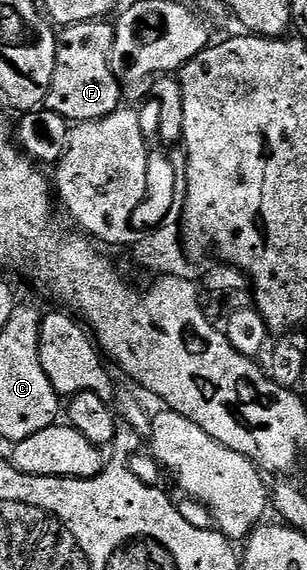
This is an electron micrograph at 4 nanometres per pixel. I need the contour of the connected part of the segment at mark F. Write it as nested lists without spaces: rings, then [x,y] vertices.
[[[107,19],[70,24],[59,33],[54,78],[46,101],[47,111],[70,122],[85,124],[106,118],[122,107],[120,84],[110,62],[115,33],[115,27]]]

